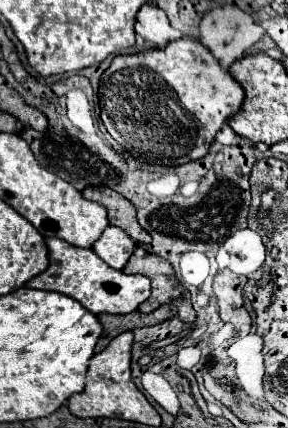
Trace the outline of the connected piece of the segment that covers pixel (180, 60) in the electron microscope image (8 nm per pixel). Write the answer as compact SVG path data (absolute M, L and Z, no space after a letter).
M195 37L169 41L163 49L117 55L99 85L101 121L135 159L149 165L183 165L207 155L215 133L245 99L243 87Z

